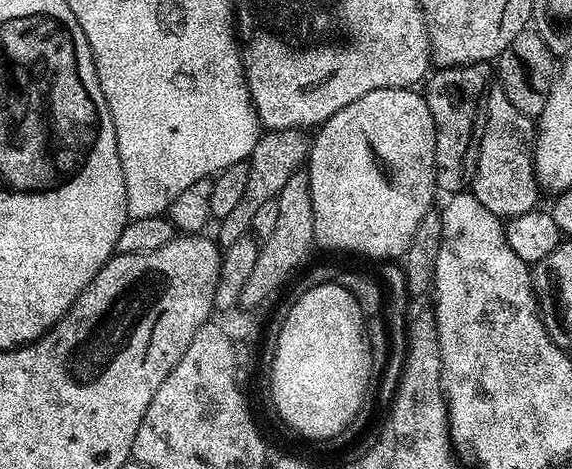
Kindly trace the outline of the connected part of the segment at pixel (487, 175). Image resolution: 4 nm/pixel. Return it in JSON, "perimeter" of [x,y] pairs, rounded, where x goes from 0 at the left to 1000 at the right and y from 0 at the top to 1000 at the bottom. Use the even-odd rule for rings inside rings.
{"perimeter":[[[858,179],[846,200],[846,256],[832,301],[836,337],[829,343],[825,409],[832,424],[839,424],[839,433],[846,433],[846,441],[853,441],[853,450],[874,465],[890,467],[935,443],[935,397],[930,392],[935,281],[935,260],[895,228],[895,211],[881,203],[876,179]]]}

